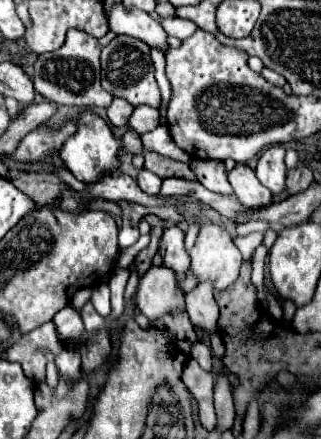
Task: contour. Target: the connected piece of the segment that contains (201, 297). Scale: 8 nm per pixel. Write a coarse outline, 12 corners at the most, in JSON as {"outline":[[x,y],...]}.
{"outline":[[211,282],[185,294],[193,326],[215,332],[219,306]]}

